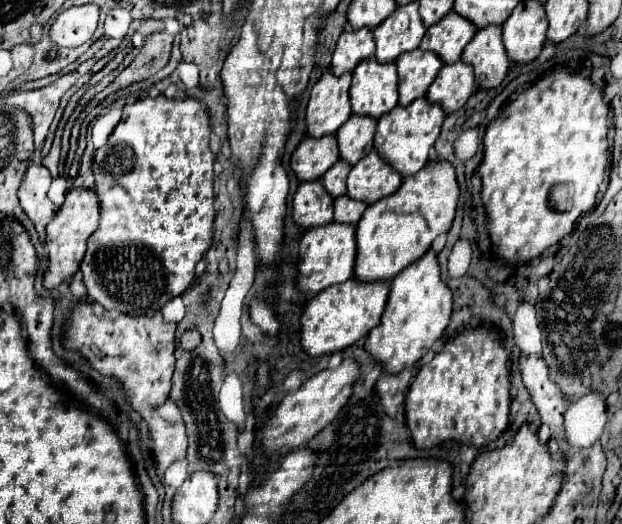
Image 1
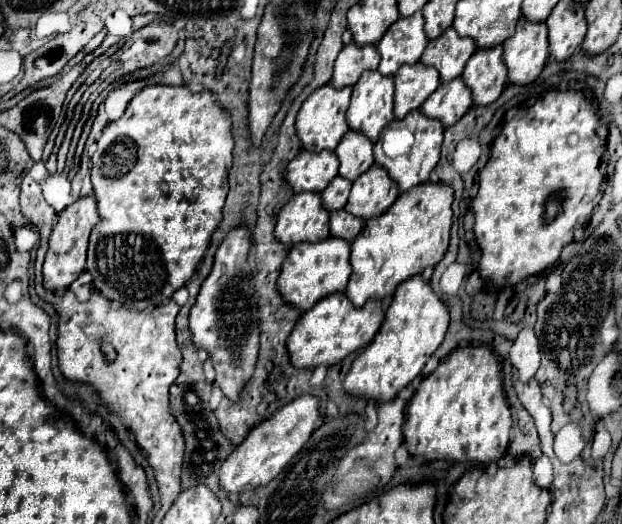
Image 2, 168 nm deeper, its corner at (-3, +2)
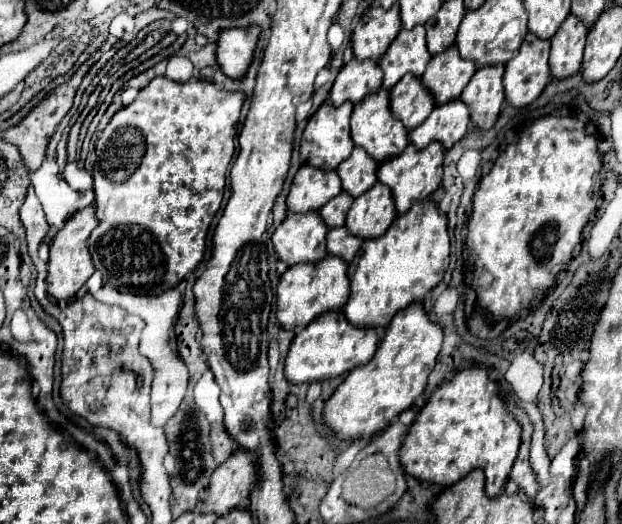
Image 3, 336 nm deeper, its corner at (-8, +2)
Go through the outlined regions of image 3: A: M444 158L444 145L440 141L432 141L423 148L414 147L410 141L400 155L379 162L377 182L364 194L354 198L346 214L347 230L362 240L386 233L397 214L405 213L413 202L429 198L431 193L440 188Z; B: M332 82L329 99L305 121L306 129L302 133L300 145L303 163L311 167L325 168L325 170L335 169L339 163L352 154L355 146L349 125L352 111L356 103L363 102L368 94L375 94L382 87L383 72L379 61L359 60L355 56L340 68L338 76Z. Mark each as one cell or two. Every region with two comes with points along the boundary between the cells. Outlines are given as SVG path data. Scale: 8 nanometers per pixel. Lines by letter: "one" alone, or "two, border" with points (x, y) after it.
A: two, border (377, 181), (380, 180), (390, 189), (397, 213)
B: two, border (329, 99), (335, 105), (339, 105), (344, 101), (355, 103)

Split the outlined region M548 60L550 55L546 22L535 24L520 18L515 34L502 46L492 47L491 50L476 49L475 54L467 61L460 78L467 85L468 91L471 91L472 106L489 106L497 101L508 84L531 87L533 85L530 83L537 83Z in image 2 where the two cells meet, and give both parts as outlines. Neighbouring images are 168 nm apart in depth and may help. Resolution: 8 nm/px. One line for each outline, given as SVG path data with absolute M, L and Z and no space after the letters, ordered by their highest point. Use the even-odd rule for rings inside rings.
M520 18L516 25L515 34L506 40L502 45L503 63L507 66L507 83L509 85L533 86L530 83L537 83L540 73L550 60L548 47L547 24L529 23L527 19Z
M502 46L491 50L476 49L460 77L471 91L472 106L489 106L497 101L508 85L507 72Z

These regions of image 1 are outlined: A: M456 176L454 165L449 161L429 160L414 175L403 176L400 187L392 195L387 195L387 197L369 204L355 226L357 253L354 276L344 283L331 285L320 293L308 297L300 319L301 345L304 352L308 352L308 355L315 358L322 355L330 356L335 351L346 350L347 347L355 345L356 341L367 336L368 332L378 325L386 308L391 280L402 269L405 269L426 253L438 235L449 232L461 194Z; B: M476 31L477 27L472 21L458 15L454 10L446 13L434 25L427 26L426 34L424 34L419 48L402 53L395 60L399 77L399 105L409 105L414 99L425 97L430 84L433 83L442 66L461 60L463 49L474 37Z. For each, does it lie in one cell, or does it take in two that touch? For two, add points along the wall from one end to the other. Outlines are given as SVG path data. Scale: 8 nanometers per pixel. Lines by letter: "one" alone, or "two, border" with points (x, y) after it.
A: two, border (354, 276), (363, 281), (375, 279), (390, 280)
B: two, border (418, 48), (432, 51), (444, 63)

